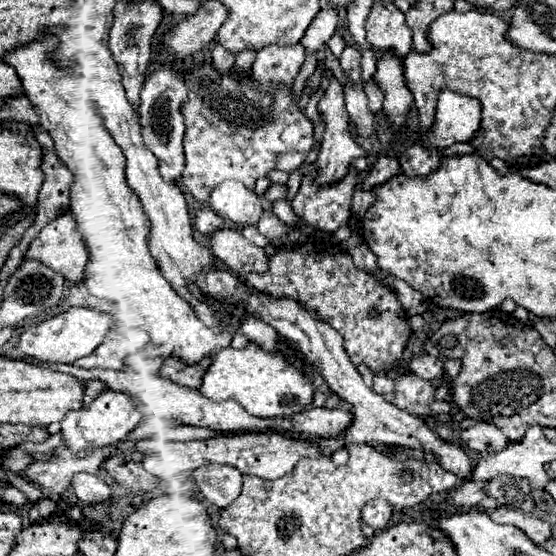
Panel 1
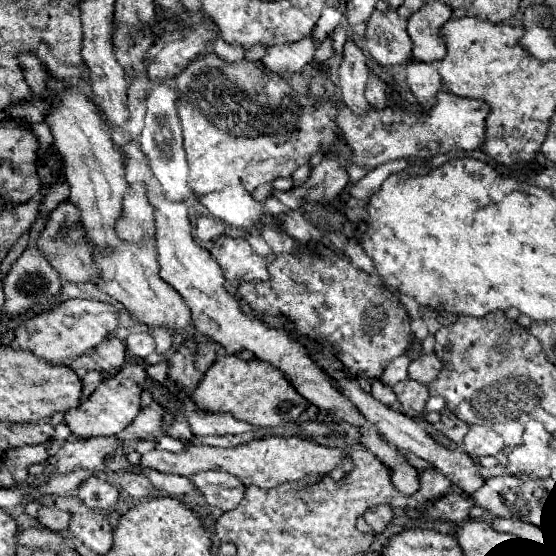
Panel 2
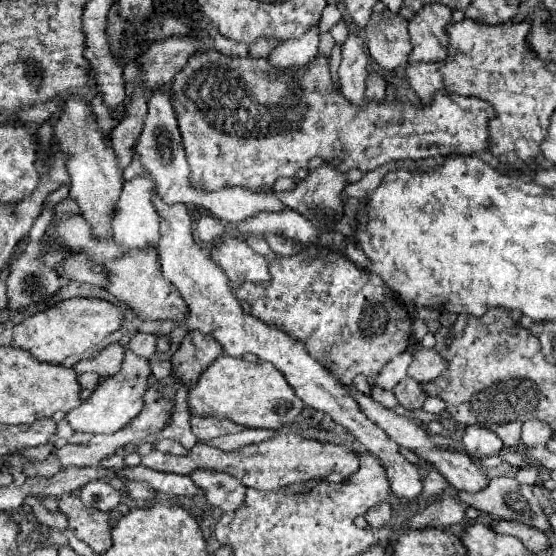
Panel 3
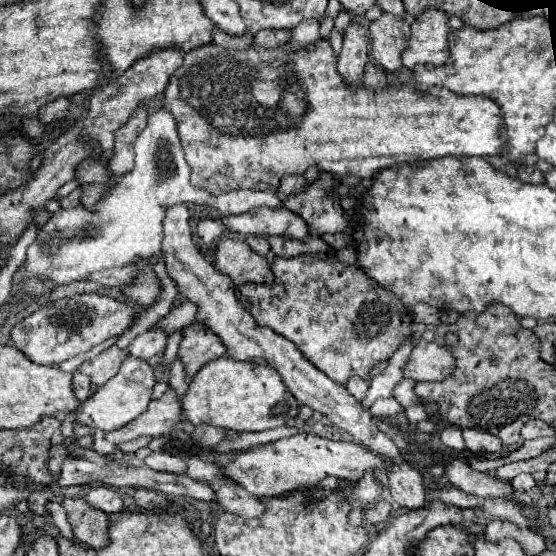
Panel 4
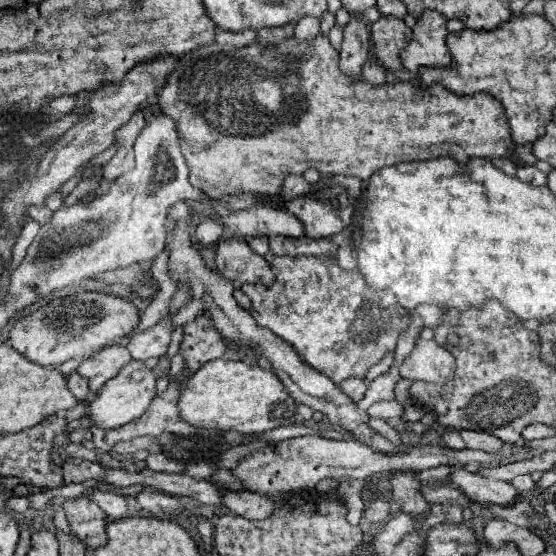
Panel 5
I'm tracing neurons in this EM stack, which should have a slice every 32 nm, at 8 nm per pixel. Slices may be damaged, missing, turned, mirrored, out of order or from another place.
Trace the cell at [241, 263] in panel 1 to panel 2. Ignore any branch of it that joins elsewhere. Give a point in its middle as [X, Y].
[239, 262]

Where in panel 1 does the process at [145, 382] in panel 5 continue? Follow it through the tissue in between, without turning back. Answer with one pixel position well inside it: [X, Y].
[111, 416]

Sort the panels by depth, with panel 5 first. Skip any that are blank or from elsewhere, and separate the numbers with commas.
5, 4, 3, 2, 1

